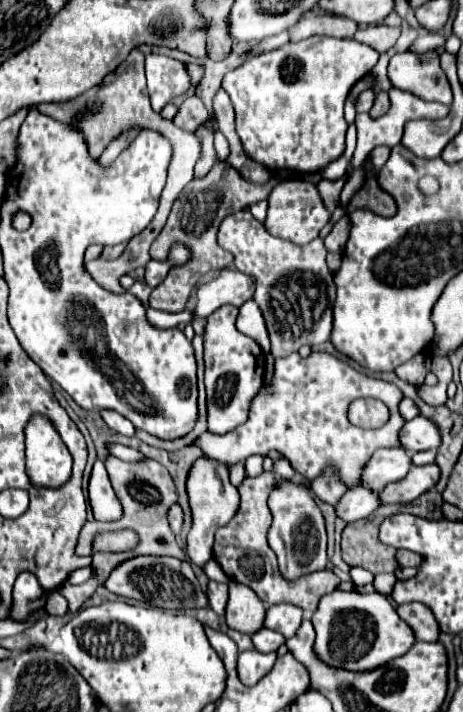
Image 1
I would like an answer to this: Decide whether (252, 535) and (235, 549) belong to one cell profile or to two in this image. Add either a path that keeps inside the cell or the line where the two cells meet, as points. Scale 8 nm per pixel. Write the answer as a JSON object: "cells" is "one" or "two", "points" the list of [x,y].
{"cells":"one","points":[[251,545]]}

